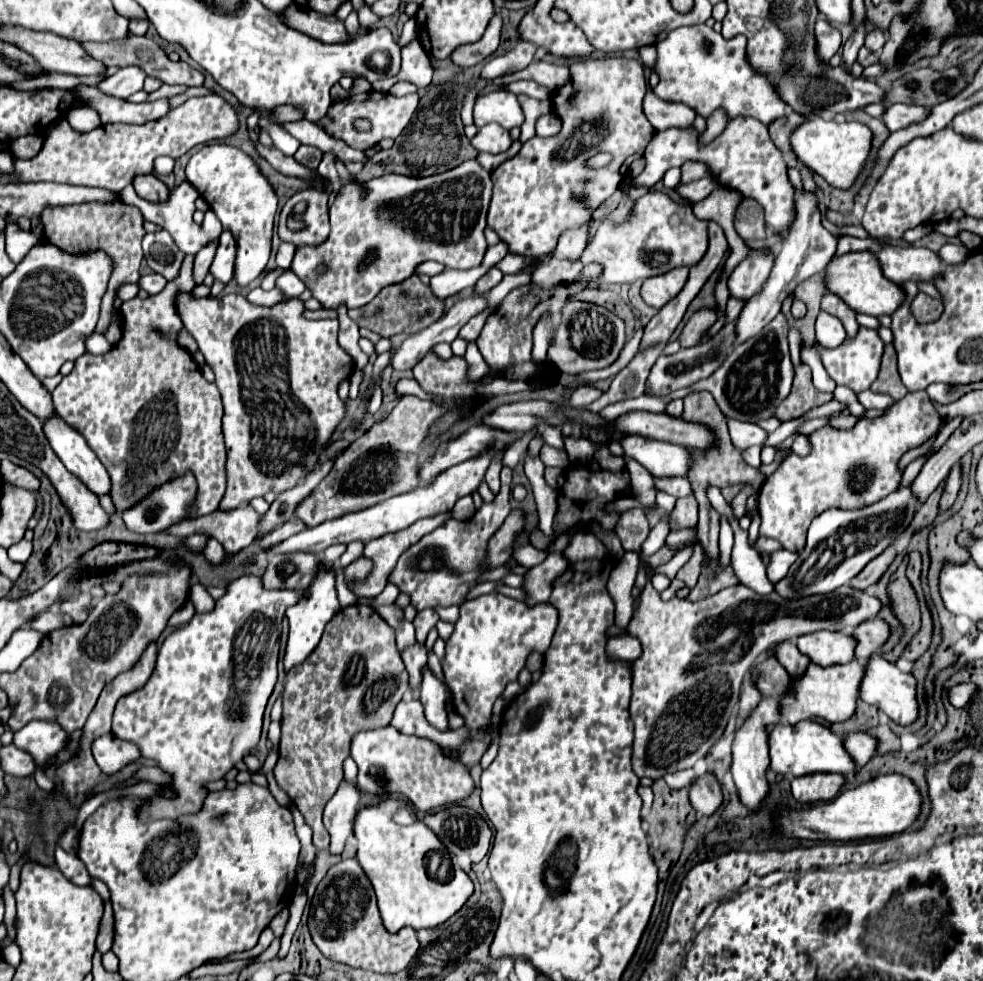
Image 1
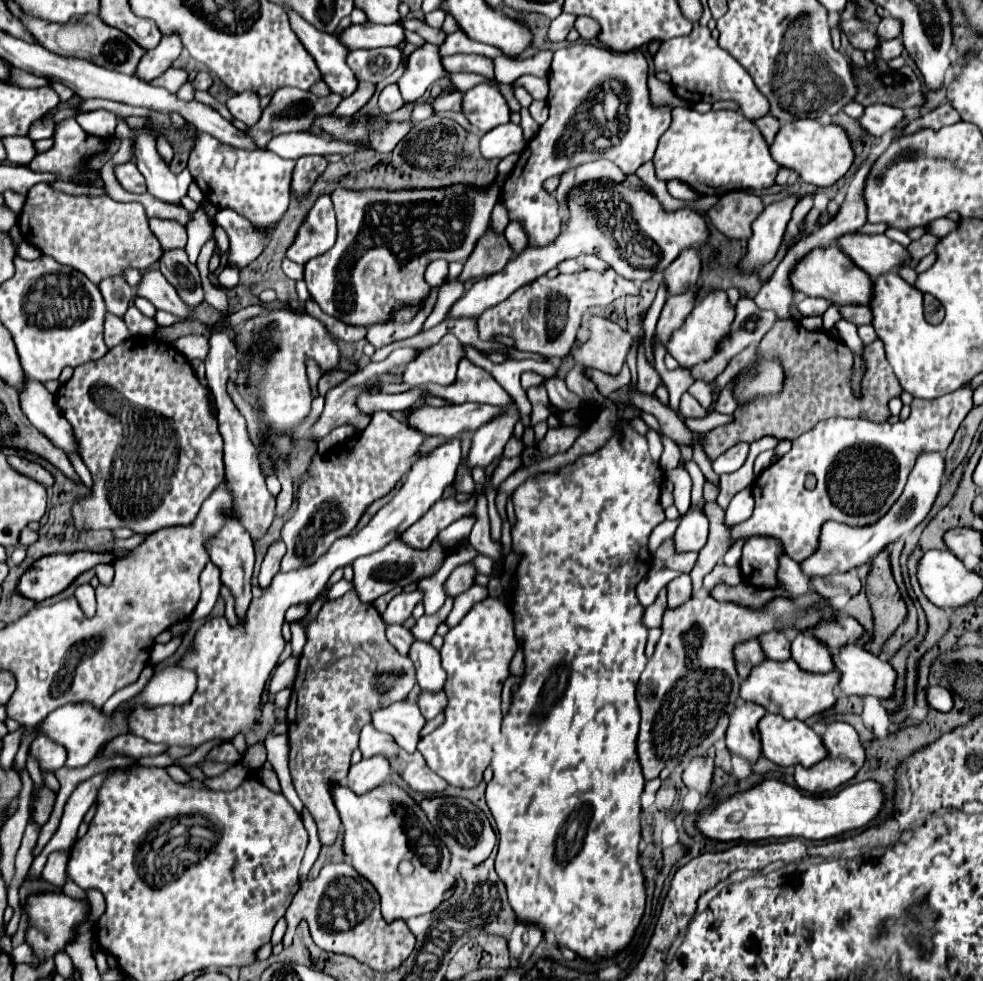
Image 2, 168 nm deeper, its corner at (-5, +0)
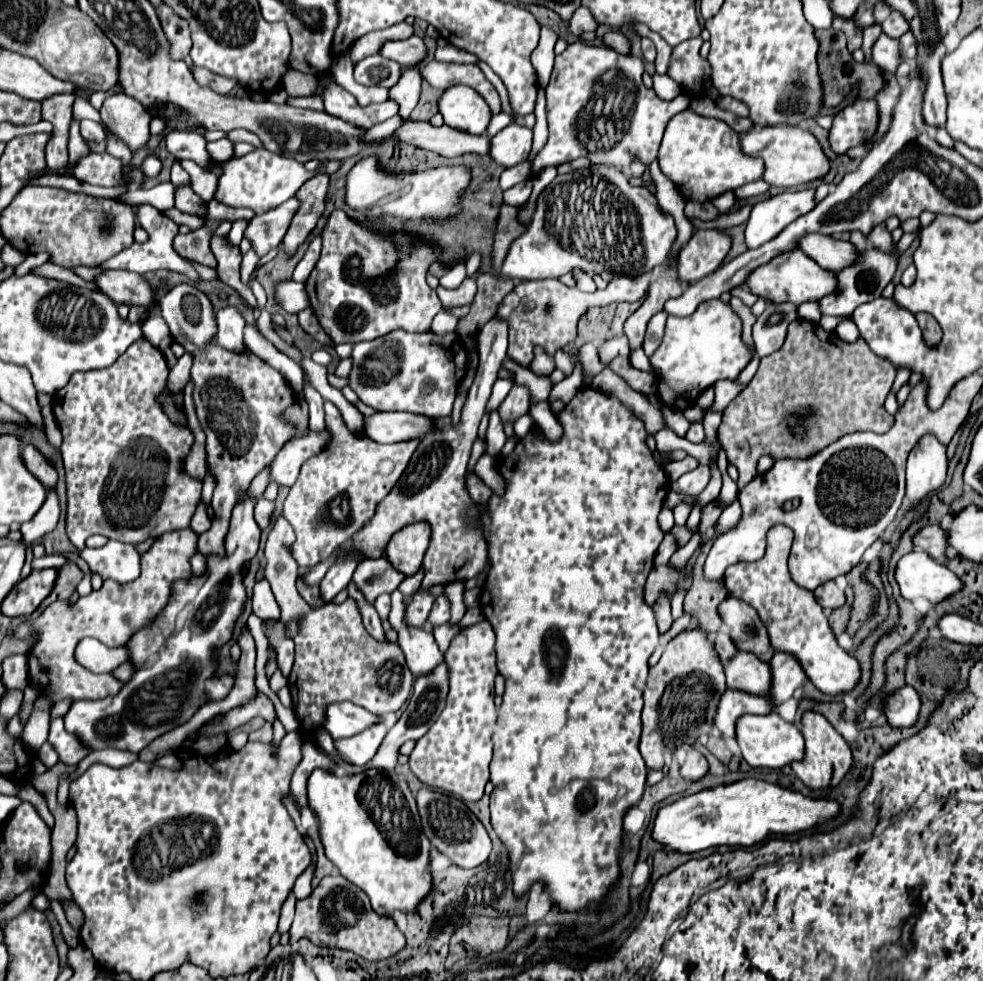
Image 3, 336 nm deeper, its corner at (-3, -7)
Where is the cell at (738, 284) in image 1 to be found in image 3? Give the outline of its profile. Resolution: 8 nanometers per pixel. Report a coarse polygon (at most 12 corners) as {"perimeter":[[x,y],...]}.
{"perimeter":[[815,189],[757,203],[745,243],[757,249],[815,207]]}

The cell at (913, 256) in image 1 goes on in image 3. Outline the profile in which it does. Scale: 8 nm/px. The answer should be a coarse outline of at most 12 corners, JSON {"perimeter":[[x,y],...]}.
{"perimeter":[[803,235],[797,249],[827,271],[841,271],[859,257],[849,241]]}

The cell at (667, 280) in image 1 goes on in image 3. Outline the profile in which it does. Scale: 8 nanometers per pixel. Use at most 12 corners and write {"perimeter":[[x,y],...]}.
{"perimeter":[[699,229],[679,251],[679,279],[719,269],[731,237]]}

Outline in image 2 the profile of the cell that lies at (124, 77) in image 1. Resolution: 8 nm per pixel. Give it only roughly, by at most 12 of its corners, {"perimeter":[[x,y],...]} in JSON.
{"perimeter":[[177,34],[163,36],[147,50],[135,70],[145,82],[155,80],[179,58]]}

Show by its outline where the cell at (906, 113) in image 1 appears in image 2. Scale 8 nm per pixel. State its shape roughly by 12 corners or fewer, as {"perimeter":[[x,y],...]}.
{"perimeter":[[887,104],[867,106],[859,118],[871,136],[895,130],[905,112]]}

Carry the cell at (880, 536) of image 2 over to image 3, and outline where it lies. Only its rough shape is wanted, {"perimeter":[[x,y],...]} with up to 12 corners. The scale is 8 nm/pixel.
{"perimeter":[[927,433],[907,459],[899,517],[945,483],[945,445]]}

